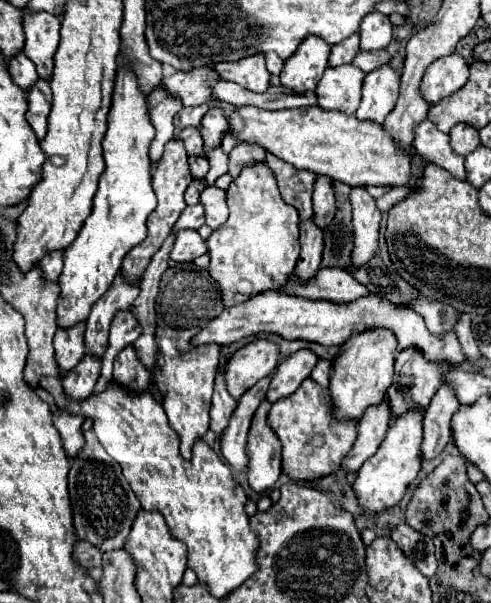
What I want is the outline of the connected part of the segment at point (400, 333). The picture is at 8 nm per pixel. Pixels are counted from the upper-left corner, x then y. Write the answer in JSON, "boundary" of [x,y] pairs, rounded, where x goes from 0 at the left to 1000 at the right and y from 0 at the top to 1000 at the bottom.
{"boundary":[[[538,483],[489,506],[456,512],[407,552],[395,556],[391,572],[399,575],[399,572],[440,569],[452,575],[452,572],[473,572],[497,559],[513,559],[525,552],[562,552],[587,566],[611,562],[611,566],[652,569],[652,572],[701,572],[721,552],[754,549],[754,546],[798,549],[811,562],[811,582],[843,575],[880,602],[937,605],[949,599],[949,589],[925,549],[888,559],[868,546],[859,522],[851,522],[839,512],[811,509],[766,489],[745,489],[717,502],[680,502],[680,499],[656,499],[656,496],[619,496],[582,483]]]}

